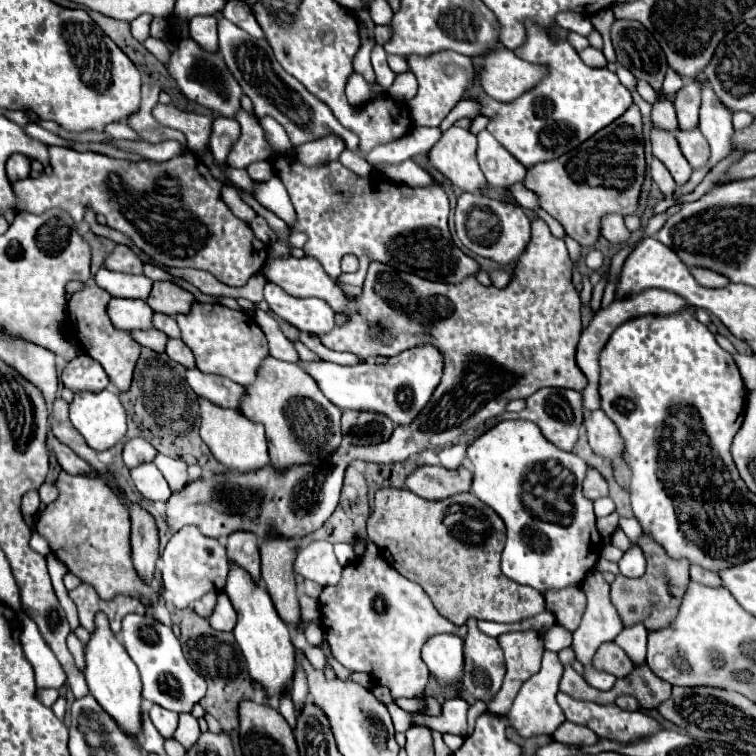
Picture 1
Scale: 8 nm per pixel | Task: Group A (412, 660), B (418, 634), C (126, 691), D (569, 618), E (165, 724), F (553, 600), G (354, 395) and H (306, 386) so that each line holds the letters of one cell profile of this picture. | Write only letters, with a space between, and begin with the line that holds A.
A B
C
D F
E
G
H

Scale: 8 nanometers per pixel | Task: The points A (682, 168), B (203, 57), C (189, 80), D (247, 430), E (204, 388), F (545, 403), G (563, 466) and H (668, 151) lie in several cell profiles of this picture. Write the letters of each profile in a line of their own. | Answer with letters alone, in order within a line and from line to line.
A H
B C
D
E
F
G

